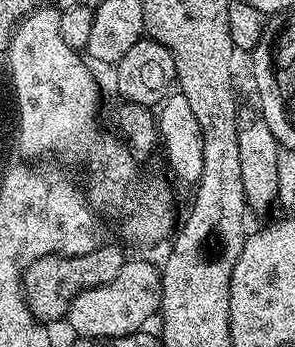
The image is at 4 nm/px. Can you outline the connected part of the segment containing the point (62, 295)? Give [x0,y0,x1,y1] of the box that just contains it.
[24,245,127,325]

